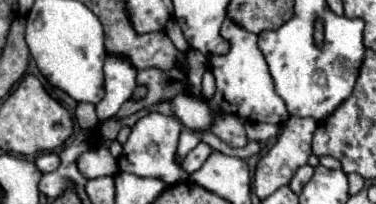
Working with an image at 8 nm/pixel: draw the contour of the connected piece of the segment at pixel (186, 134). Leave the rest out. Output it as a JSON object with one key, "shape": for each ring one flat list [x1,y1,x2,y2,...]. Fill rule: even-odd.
{"shape":[[182,130,182,134,180,134,180,142,178,142,178,152,176,152,176,162,178,164,182,164,182,158,194,148,194,146,198,146,202,140,200,140,200,136,198,134,194,134,192,130]]}

